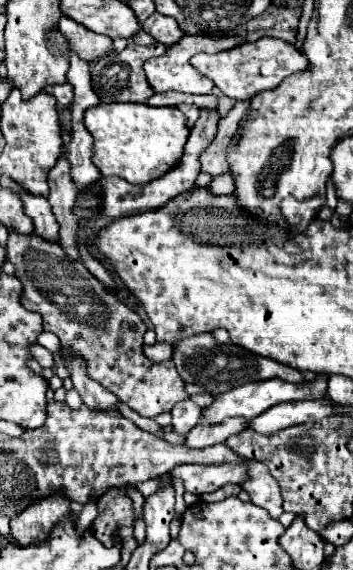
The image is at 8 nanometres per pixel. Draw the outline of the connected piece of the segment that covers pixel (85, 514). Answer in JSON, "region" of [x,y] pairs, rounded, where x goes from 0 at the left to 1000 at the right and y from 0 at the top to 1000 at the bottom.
{"region":[[[258,879],[246,886],[232,889],[232,900],[227,900],[227,907],[221,907],[221,918],[227,918],[227,928],[238,928],[238,925],[249,925],[255,921],[255,914],[266,914],[275,905],[275,881]]]}

